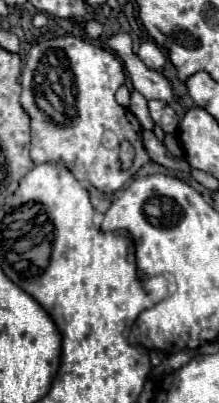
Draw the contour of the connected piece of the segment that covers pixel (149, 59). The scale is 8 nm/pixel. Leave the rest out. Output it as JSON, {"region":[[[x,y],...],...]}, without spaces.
{"region":[[[141,39],[141,47],[139,47],[139,53],[137,53],[137,55],[141,57],[141,61],[143,61],[147,67],[157,69],[157,71],[161,71],[163,65],[167,63],[165,53],[163,53],[163,51],[155,45],[155,41],[151,41],[151,39]]]}

